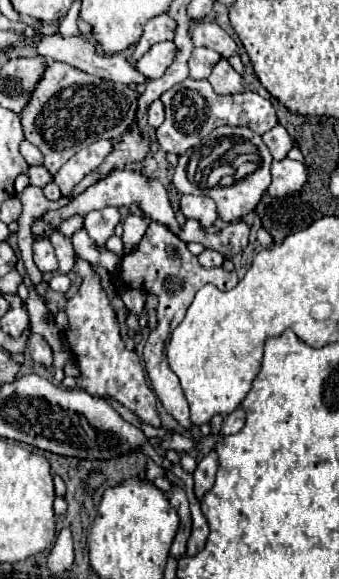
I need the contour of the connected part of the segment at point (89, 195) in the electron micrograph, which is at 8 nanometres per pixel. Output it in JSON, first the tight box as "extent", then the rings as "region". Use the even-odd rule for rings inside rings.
{"extent":[45,168,179,232],"region":[[[125,168],[125,170],[115,170],[113,174],[109,174],[107,178],[99,180],[97,184],[89,186],[81,196],[75,196],[71,198],[71,202],[67,206],[63,206],[61,210],[57,212],[47,212],[45,214],[45,220],[51,222],[53,226],[59,226],[65,218],[73,216],[73,214],[89,214],[91,210],[101,210],[105,206],[137,206],[149,220],[153,222],[159,222],[167,228],[171,228],[173,232],[179,232],[179,224],[175,220],[175,214],[173,214],[173,208],[171,208],[171,202],[169,202],[169,196],[167,196],[167,190],[165,186],[157,180],[157,178],[149,178],[145,176],[139,168]]]}

